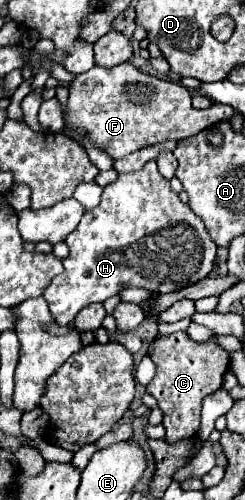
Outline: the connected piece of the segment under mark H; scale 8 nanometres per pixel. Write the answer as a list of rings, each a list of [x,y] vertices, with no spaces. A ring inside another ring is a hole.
[[[155,160],[147,162],[139,172],[119,174],[113,184],[105,186],[99,206],[83,214],[79,226],[67,236],[65,244],[69,246],[69,256],[63,260],[65,270],[63,274],[55,276],[43,290],[43,298],[47,300],[57,326],[71,324],[81,308],[93,302],[103,302],[125,286],[137,286],[157,294],[167,294],[191,286],[209,276],[217,250],[215,242],[207,236],[203,222],[191,212],[187,204],[179,200],[169,182],[159,174]]]

